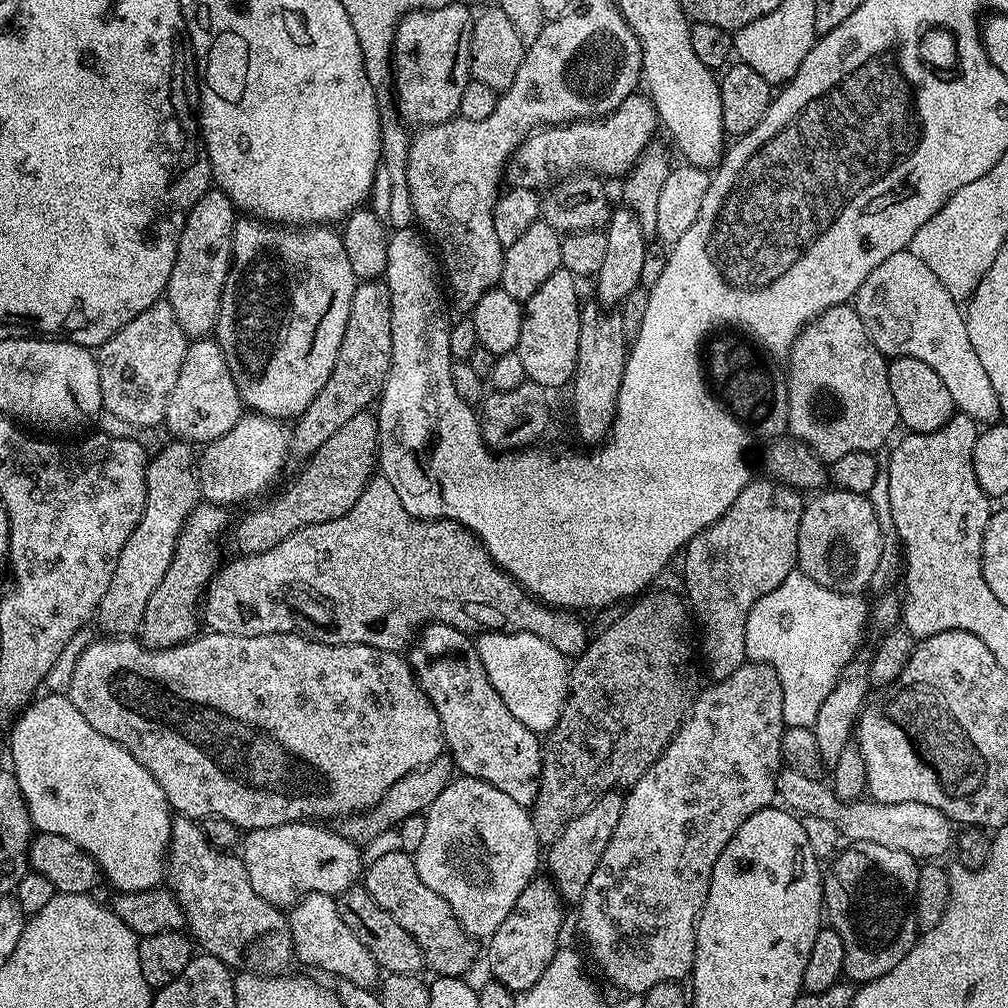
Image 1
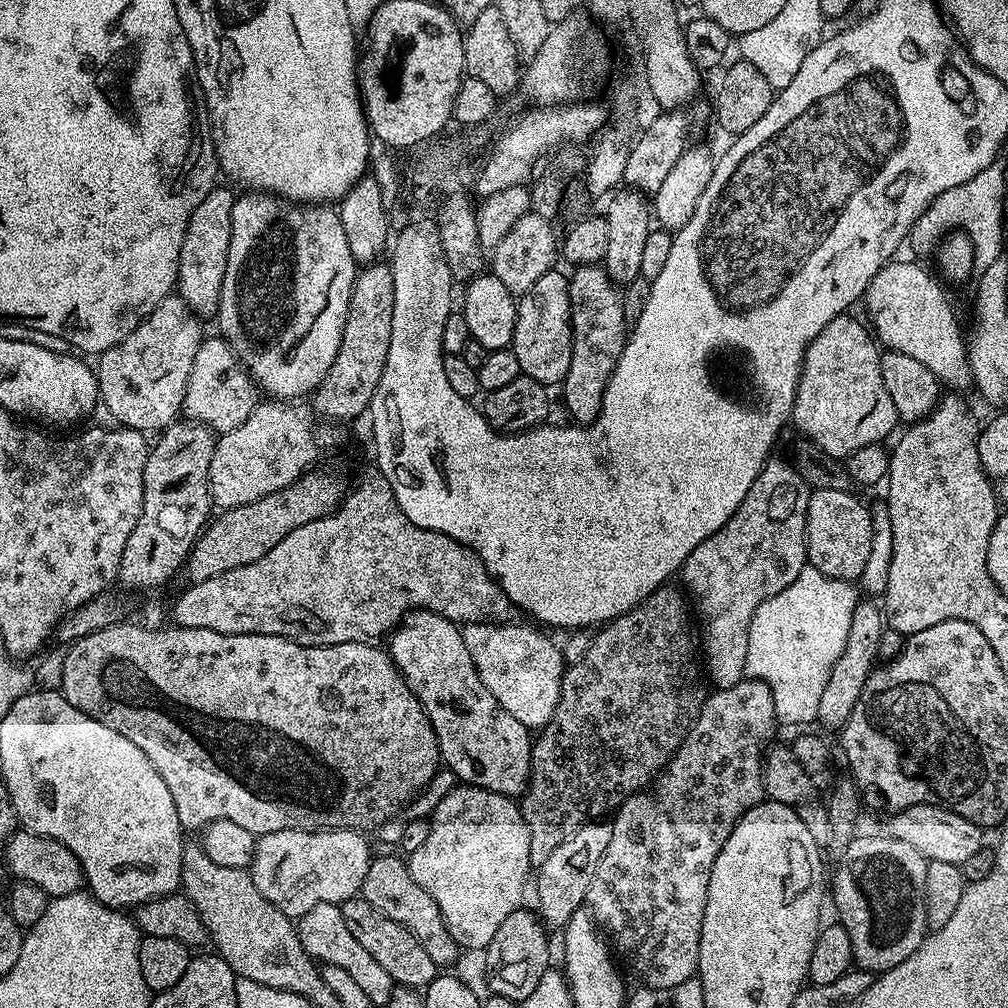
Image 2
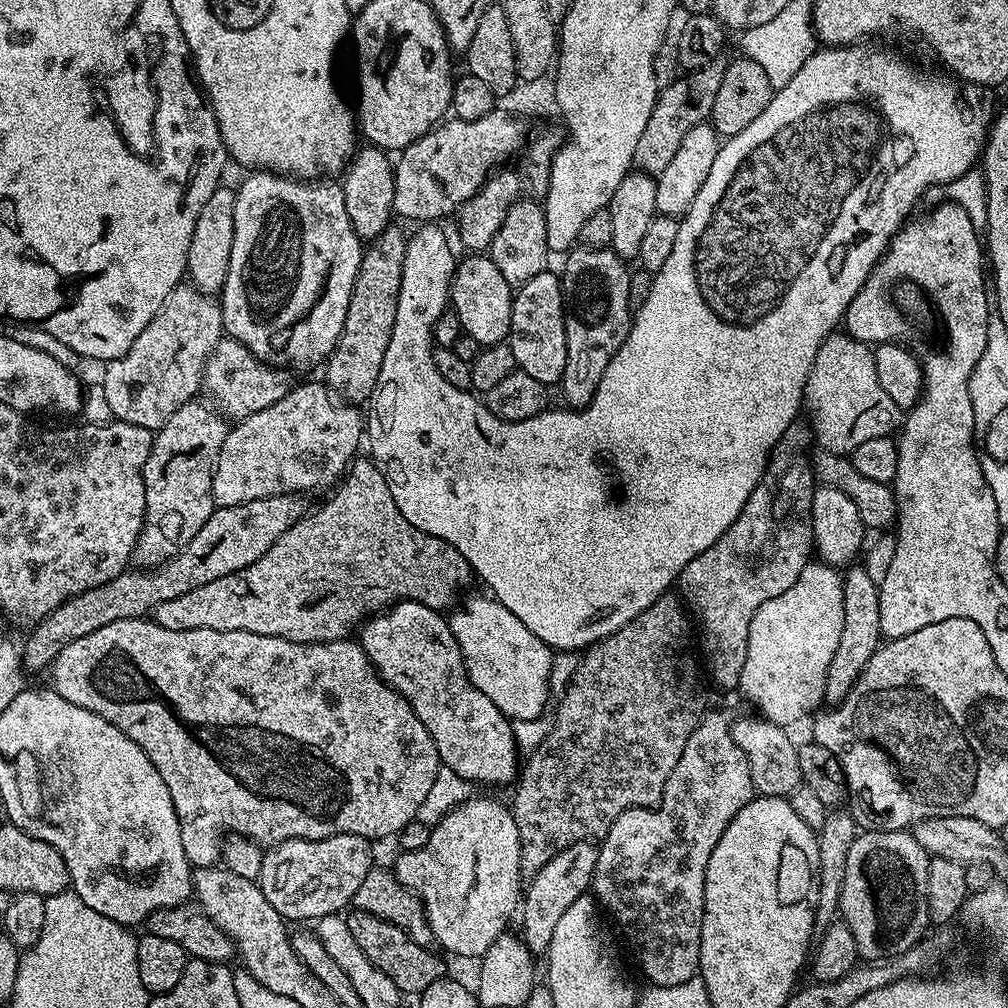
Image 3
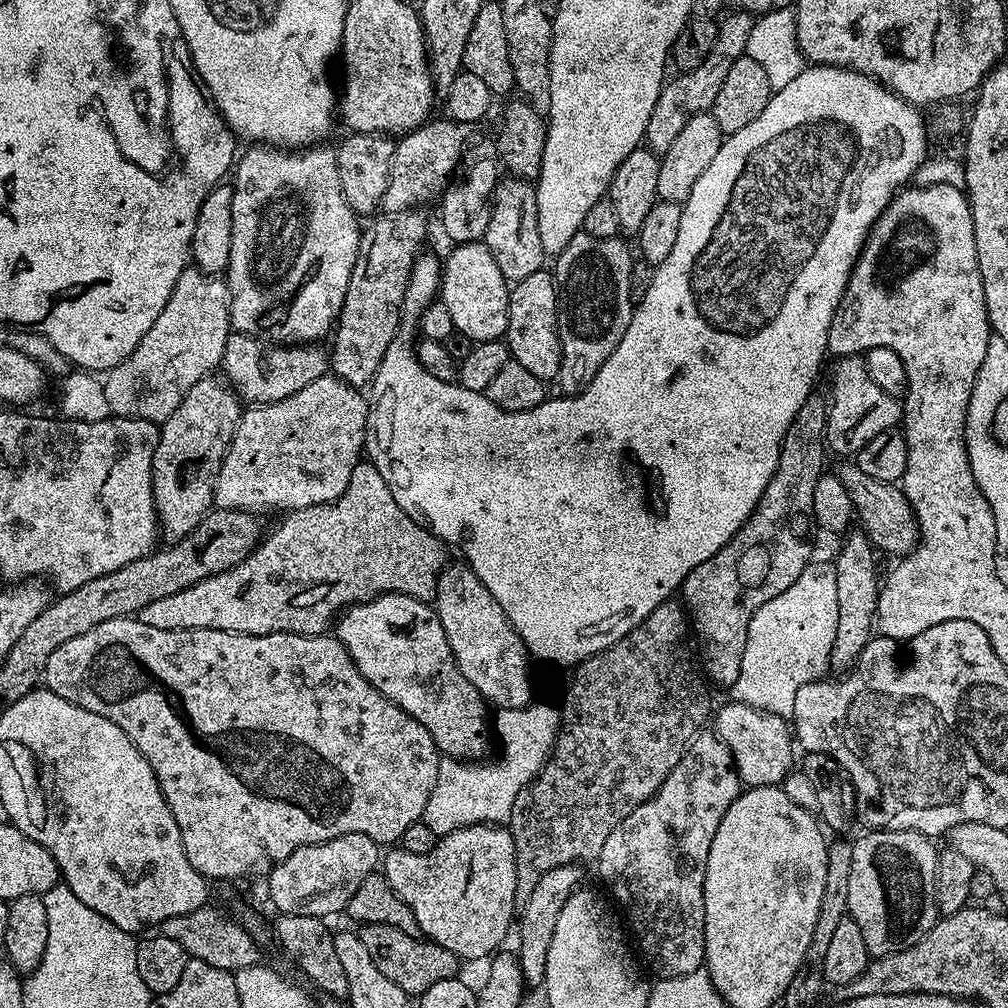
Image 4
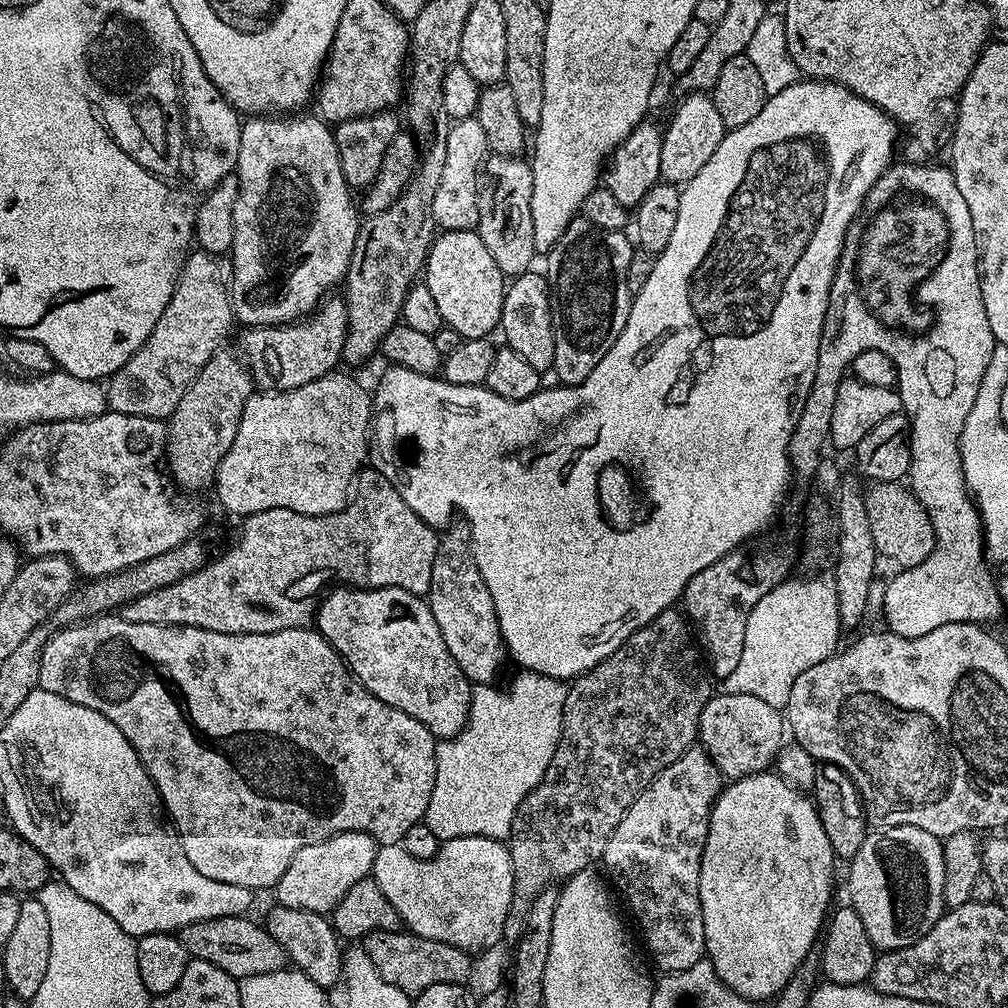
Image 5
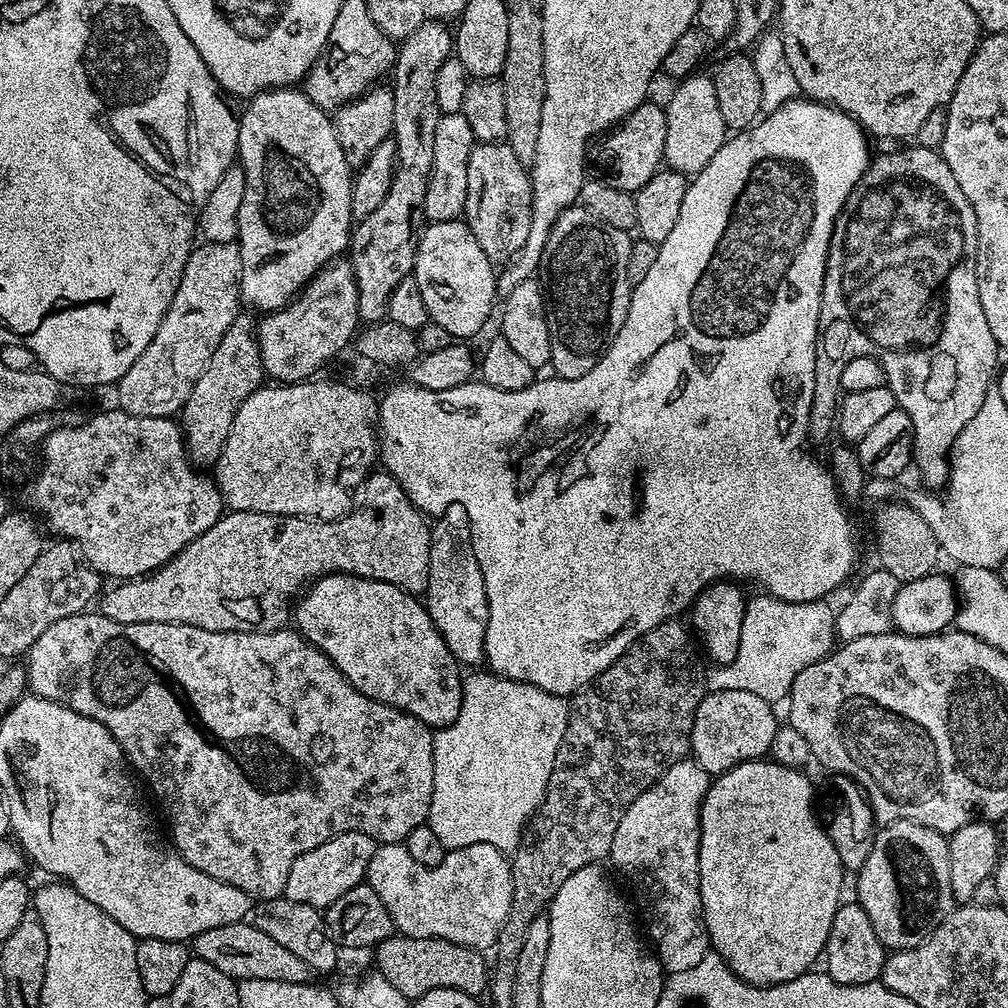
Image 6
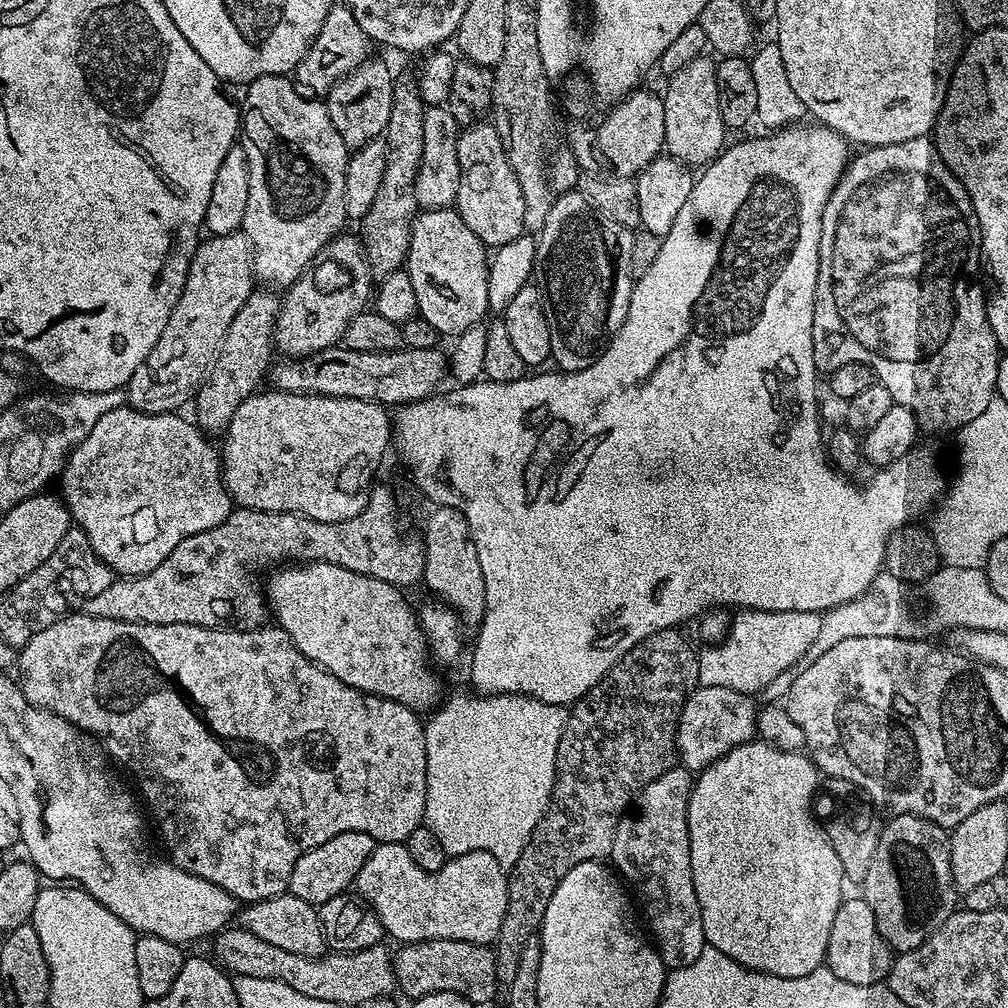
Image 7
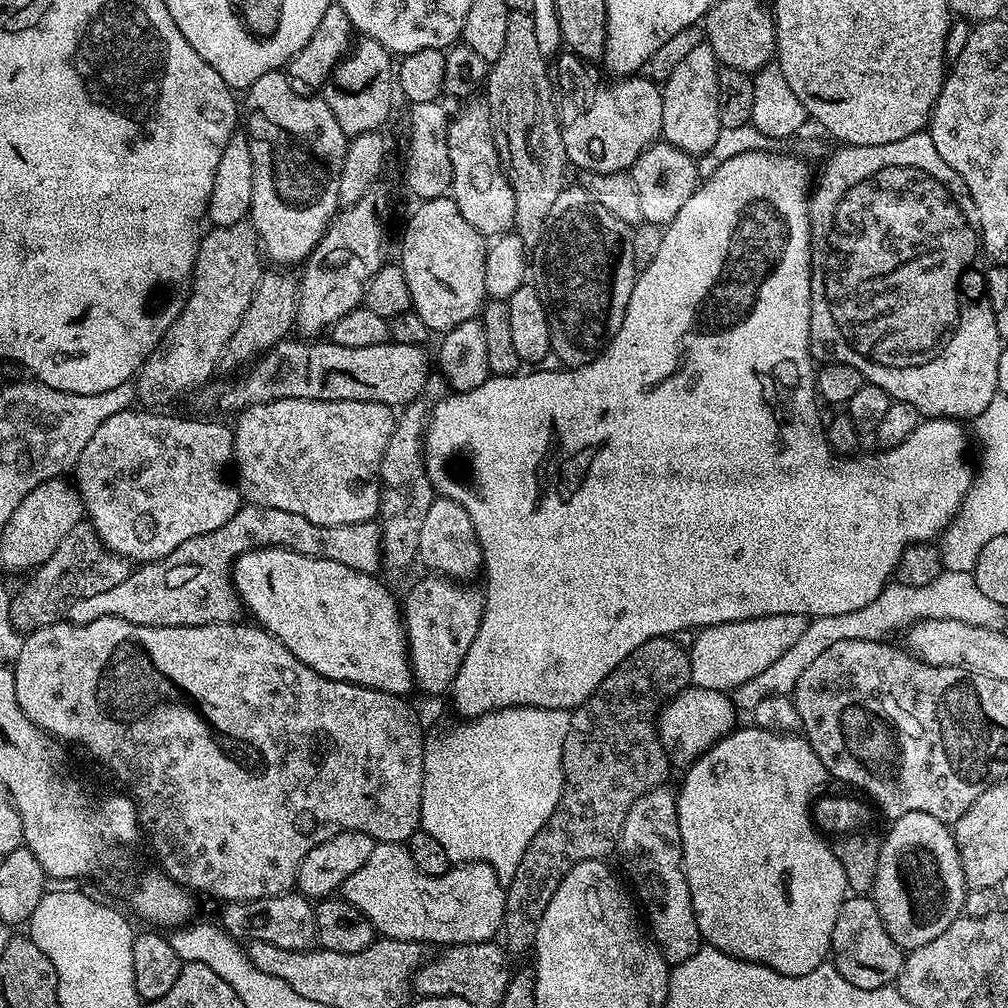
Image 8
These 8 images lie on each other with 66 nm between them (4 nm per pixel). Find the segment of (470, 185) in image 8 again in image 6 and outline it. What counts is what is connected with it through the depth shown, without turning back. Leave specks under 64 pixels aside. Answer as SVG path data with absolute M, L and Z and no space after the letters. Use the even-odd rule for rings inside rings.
M476 142L468 148L468 165L466 166L466 182L468 193L464 203L463 219L468 228L478 238L478 246L486 250L486 254L494 262L507 262L526 246L526 238L532 225L532 177L525 161L514 154L507 142Z

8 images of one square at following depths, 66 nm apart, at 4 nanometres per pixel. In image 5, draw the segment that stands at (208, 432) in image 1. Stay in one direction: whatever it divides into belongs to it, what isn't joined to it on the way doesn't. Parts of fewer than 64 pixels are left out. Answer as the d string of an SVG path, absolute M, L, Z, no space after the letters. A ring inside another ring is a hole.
M328 298L307 318L275 328L245 327L240 336L240 348L257 389L289 392L306 382L314 382L341 363L348 329L348 315L343 299Z

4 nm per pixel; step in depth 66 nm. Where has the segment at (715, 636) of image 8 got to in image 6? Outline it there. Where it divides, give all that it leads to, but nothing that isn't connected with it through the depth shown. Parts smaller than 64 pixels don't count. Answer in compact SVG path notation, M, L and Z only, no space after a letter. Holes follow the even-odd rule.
M756 594L745 606L742 619L742 636L734 660L724 667L713 667L707 673L706 684L713 692L718 690L750 690L758 698L769 702L783 701L792 690L794 678L814 662L833 651L834 643L834 608L824 600L810 602L786 602L767 594Z

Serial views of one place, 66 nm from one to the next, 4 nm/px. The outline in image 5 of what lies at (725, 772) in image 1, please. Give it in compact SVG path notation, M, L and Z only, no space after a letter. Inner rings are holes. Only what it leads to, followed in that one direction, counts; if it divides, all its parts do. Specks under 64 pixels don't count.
M703 747L687 748L677 760L666 766L666 770L662 770L662 774L654 778L654 782L650 782L645 792L638 794L630 810L626 810L622 822L618 822L604 851L603 867L608 867L614 888L616 883L615 891L624 895L625 902L632 907L632 912L636 915L636 920L640 923L639 935L642 937L643 947L646 952L648 947L647 955L650 960L652 955L651 963L656 963L661 968L659 971L664 974L690 970L694 962L703 960L706 956L700 901L700 871L708 833L708 819L725 784L725 777Z

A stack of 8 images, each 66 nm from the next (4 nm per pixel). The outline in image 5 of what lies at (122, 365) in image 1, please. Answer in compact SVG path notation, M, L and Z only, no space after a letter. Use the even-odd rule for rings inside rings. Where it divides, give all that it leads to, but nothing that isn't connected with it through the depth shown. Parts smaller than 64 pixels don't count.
M199 250L189 251L174 294L166 310L162 310L162 318L158 318L158 326L154 326L150 338L146 338L146 342L132 355L130 362L126 362L126 366L119 368L107 381L107 407L118 414L145 416L155 420L164 420L171 416L178 402L182 402L182 394L186 394L202 366L206 366L206 362L210 362L210 358L214 358L214 354L225 347L224 339L227 338L232 324L234 325L231 287L232 261L227 255L219 256L213 252Z

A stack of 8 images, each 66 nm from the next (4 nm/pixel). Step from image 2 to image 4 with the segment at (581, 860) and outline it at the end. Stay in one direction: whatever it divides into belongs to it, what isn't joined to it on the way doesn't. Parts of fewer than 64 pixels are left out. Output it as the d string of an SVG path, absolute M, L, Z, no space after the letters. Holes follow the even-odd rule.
M570 863L550 870L550 874L542 874L538 886L534 886L534 894L522 901L518 927L514 932L514 957L520 964L522 978L529 989L539 989L546 978L546 957L550 954L550 938L554 938L554 930L558 927L558 914L562 914L562 906L566 906L566 902L581 887L580 872L576 868L579 867L575 863Z

